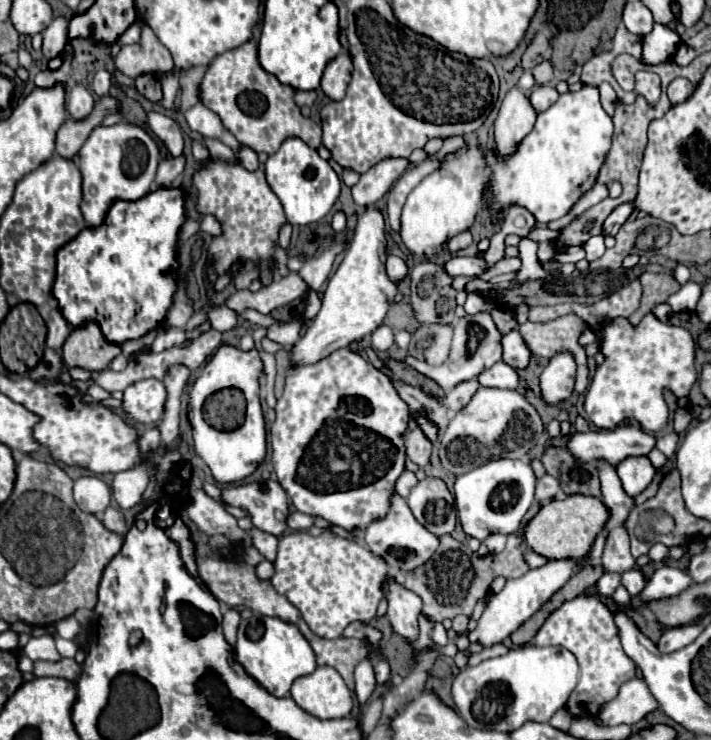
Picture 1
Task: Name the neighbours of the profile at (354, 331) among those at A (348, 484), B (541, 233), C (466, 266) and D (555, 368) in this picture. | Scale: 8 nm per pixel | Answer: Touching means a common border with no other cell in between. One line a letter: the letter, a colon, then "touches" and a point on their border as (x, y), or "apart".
A: touches (320, 359)
B: apart
C: apart
D: apart

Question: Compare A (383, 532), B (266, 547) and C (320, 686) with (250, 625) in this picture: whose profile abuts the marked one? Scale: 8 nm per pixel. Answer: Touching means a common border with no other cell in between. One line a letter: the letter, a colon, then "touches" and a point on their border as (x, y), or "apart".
A: apart
B: apart
C: touches (301, 676)

